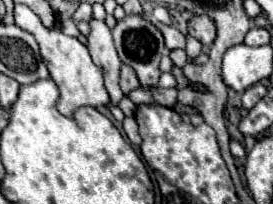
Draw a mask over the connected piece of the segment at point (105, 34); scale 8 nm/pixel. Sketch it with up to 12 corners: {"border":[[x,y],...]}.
{"border":[[92,18],[88,50],[104,72],[110,104],[124,96],[118,86],[120,58],[104,20]]}

